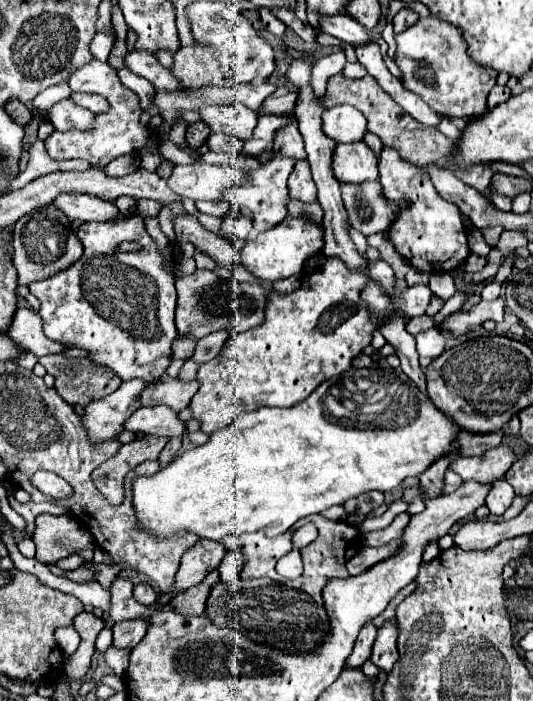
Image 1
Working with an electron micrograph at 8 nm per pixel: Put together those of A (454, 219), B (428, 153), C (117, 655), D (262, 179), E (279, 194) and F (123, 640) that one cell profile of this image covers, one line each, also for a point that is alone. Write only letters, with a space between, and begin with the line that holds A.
A
B
C
D E
F

